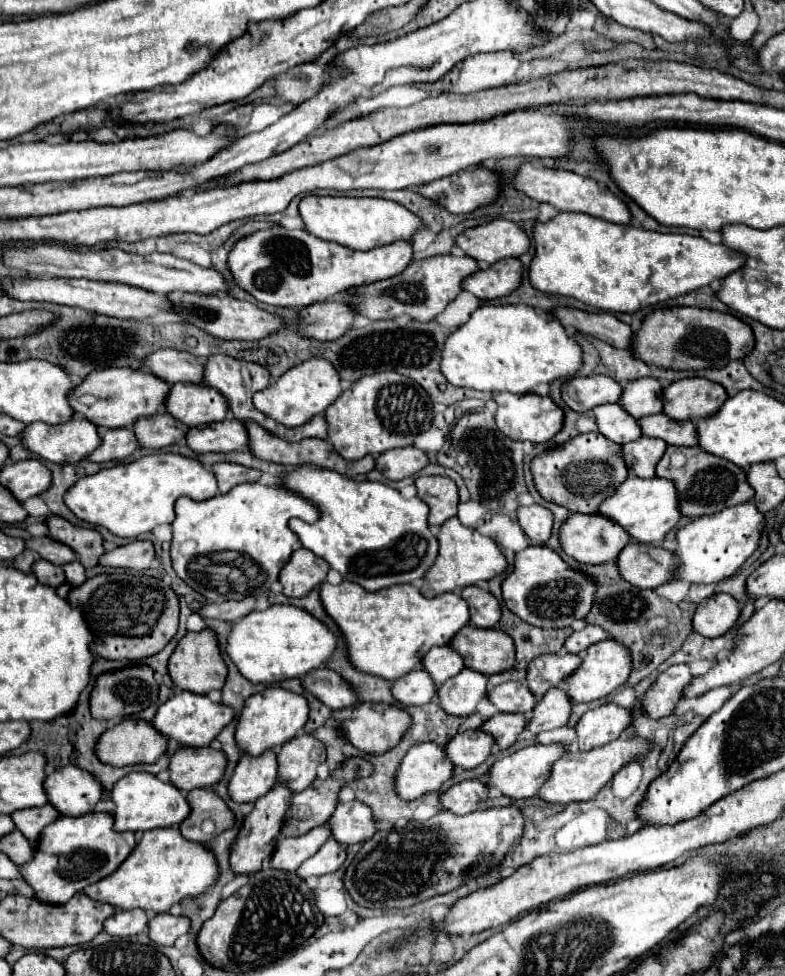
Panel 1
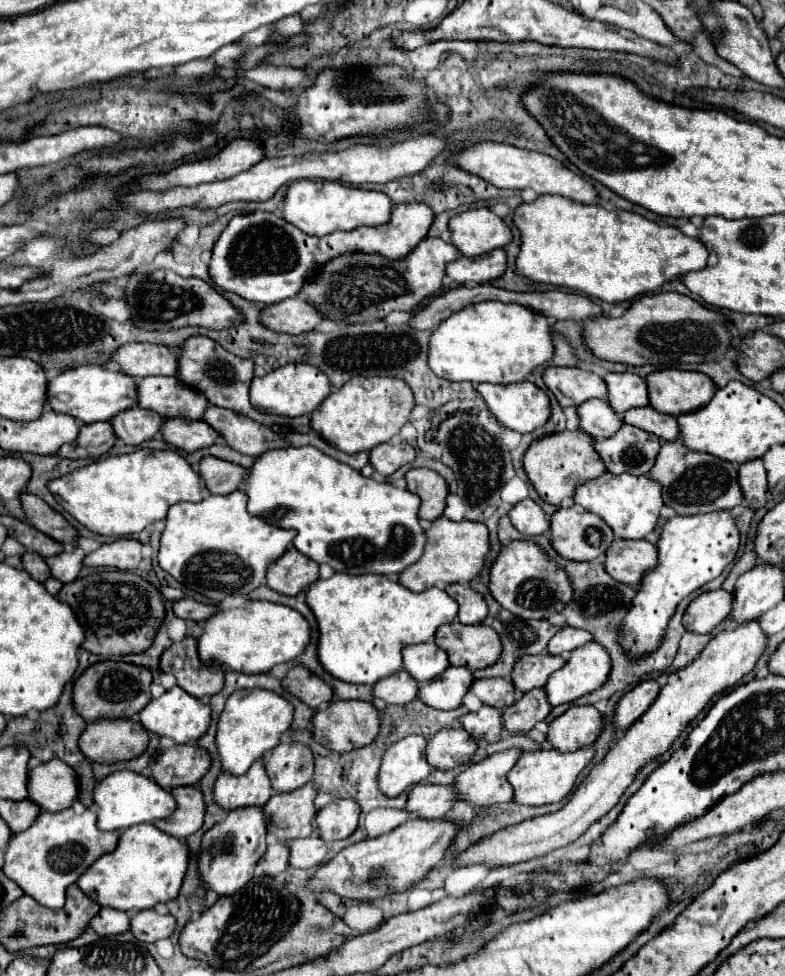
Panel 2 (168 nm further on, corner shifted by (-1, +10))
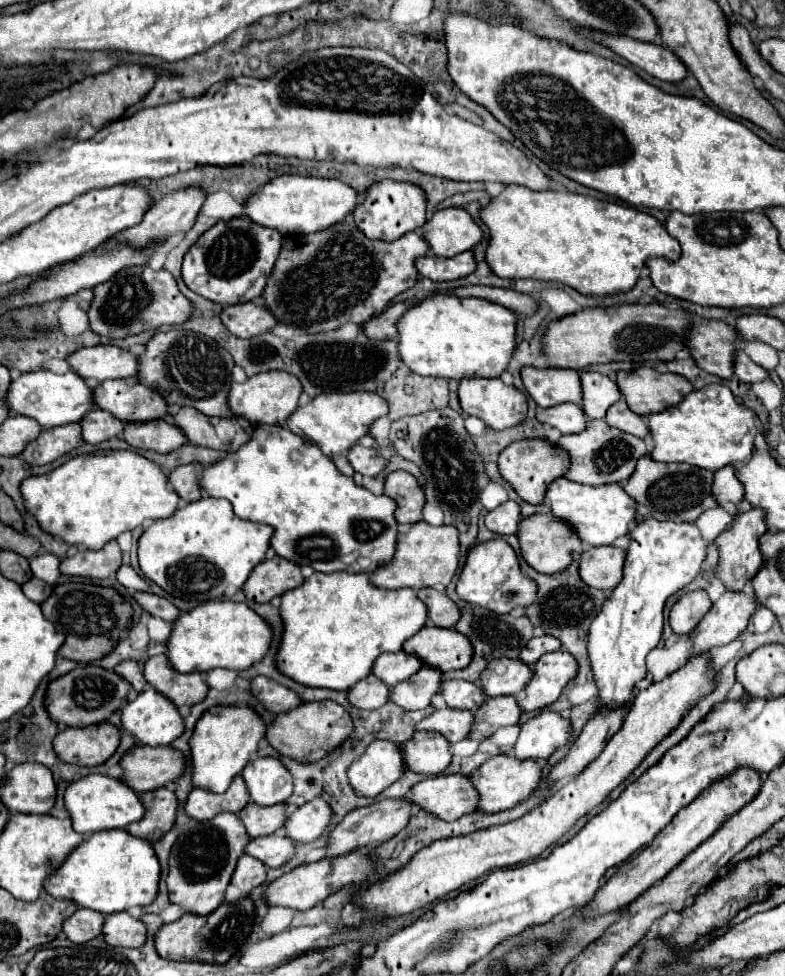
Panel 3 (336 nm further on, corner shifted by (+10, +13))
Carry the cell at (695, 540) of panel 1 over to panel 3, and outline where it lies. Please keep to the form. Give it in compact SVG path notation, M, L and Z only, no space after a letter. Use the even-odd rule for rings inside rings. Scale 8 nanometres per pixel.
M654 518L638 522L630 530L630 546L626 550L624 562L624 578L612 590L608 600L604 602L600 614L592 620L588 632L588 658L592 666L594 684L598 688L598 710L612 710L632 704L634 686L646 676L646 656L652 648L658 646L664 624L664 602L674 592L682 590L688 582L692 582L702 572L702 562L706 558L708 544L700 536L694 524L690 522L660 522Z

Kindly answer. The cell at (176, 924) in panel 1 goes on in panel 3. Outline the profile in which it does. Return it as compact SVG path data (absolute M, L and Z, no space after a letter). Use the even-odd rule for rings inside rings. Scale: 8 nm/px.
M126 912L110 914L104 918L102 938L108 946L140 948L146 942L146 926Z

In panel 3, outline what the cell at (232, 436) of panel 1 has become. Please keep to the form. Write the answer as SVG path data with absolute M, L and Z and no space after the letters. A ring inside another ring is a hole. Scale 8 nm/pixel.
M164 420L126 424L124 440L136 450L154 450L158 454L174 452L182 444L186 444L182 430Z

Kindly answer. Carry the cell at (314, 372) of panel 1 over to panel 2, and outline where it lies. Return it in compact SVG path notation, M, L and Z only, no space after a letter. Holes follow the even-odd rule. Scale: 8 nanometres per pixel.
M289 363L267 373L265 377L255 377L249 389L251 405L255 409L285 417L299 417L313 413L313 409L317 409L329 393L331 393L331 383L327 381L327 375L321 369L315 369L315 365L307 363Z

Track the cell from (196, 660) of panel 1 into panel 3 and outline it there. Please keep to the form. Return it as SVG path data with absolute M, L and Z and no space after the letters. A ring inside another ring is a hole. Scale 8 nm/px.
M164 654L150 658L144 664L146 682L160 694L164 694L176 706L194 706L206 698L208 686L204 674L176 674Z

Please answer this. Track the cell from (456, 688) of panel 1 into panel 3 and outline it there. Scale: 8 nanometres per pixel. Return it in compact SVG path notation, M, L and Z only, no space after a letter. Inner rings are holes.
M422 666L416 672L416 676L396 684L390 690L390 702L394 702L404 710L424 710L428 708L430 698L436 694L438 686L440 686L440 672L430 666Z

